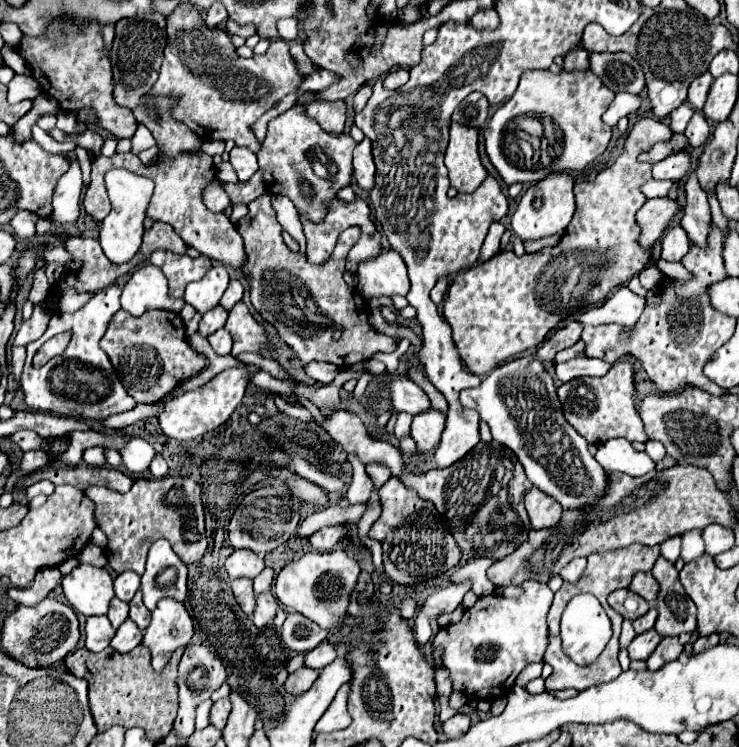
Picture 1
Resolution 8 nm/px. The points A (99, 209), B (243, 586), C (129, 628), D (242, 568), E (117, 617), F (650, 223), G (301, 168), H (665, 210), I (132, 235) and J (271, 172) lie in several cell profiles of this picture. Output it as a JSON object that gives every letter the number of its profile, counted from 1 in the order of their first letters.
{"A":1,"B":2,"C":3,"D":4,"E":5,"F":6,"G":7,"H":6,"I":8,"J":7}

